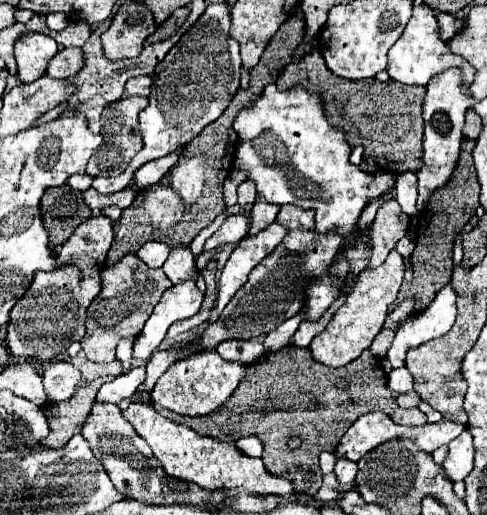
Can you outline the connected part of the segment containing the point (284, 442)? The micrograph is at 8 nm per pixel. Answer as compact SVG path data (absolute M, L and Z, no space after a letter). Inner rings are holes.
M287 345L277 353L267 353L257 363L247 365L245 379L237 387L237 391L233 391L233 395L217 411L213 411L209 415L183 417L183 415L177 415L169 409L163 409L161 405L155 409L161 415L165 415L167 419L171 419L173 423L181 423L181 425L187 423L187 427L191 427L193 431L197 431L199 435L205 435L205 437L229 439L229 441L233 441L233 437L247 437L247 435L259 437L263 441L263 457L261 459L263 459L267 471L277 475L277 477L289 479L297 487L299 493L309 495L309 491L313 491L313 495L315 495L321 487L321 475L323 475L319 469L319 453L321 451L335 451L335 447L341 441L341 437L345 435L345 431L363 413L379 409L379 411L391 415L397 409L395 399L397 399L397 393L389 391L387 373L383 371L381 361L375 355L371 355L371 351L363 351L363 355L359 359L351 361L345 367L333 369L333 367L321 365L315 359L311 359L309 349L299 349L295 345ZM307 473L313 473L315 481L305 481Z

